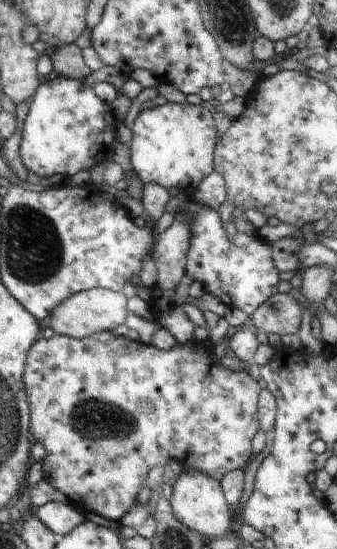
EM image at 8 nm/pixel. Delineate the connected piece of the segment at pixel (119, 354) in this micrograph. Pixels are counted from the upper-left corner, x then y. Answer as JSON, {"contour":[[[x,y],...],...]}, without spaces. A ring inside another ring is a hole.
{"contour":[[[99,331],[91,337],[83,339],[72,336],[53,335],[49,339],[41,338],[37,340],[37,347],[29,352],[29,395],[33,395],[33,437],[34,441],[39,441],[44,449],[45,456],[41,461],[43,479],[64,493],[70,500],[71,505],[83,509],[88,516],[103,522],[118,522],[129,514],[137,503],[141,503],[141,491],[149,487],[149,479],[159,475],[167,459],[177,459],[182,467],[195,469],[199,473],[205,473],[211,479],[221,481],[225,473],[237,469],[245,469],[245,463],[251,457],[251,441],[257,435],[257,395],[259,395],[259,385],[249,377],[247,371],[229,371],[218,364],[216,359],[211,357],[211,352],[199,351],[195,346],[200,344],[193,340],[184,345],[174,347],[171,351],[163,351],[151,345],[138,343],[130,340],[126,336],[116,336],[110,331]],[[143,399],[151,399],[153,409],[147,413],[143,411],[141,403]]]}

